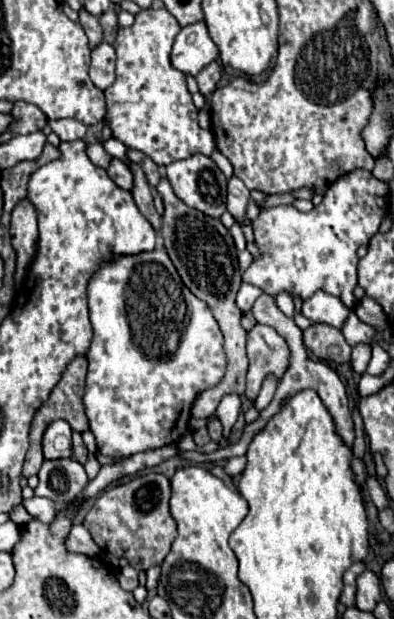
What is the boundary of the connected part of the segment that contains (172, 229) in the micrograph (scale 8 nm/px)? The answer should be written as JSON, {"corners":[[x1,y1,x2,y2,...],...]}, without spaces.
{"corners":[[166,177,160,179,158,183,158,193,162,195,164,201,164,217,162,217,162,239,166,245,166,251,178,269,184,285,202,301,208,303,208,307,214,313,214,319,220,325,220,331,224,335,224,351,228,357,228,369,220,385,206,389,198,399,194,401,192,407,192,417,196,419,206,419,210,417,220,399,224,395,236,393,242,399,242,413,246,413,252,407,252,401,244,395,244,383,246,383,246,371,248,371,248,359,246,359,246,329,240,325,242,311,236,307,234,299,240,289,240,269,238,269,238,259,236,259,236,247,230,231,222,225,220,219,208,217,192,207,188,207,182,199,178,199,172,191,172,185]]}

